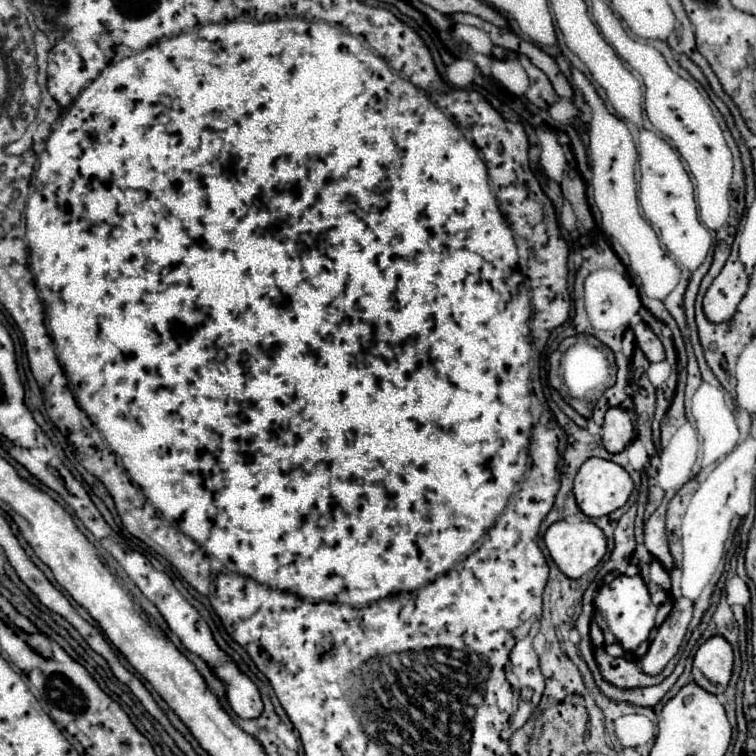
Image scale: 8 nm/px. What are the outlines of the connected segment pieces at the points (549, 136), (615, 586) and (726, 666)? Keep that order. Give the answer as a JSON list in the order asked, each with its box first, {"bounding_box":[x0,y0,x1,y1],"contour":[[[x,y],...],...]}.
[{"bounding_box":[537,131,567,183],"contour":[[[537,131],[537,137],[541,141],[539,163],[541,163],[547,179],[551,179],[555,183],[561,183],[567,161],[565,161],[561,145],[557,143],[557,137],[553,133],[549,133],[549,131]]]},{"bounding_box":[593,575,657,653],"contour":[[[641,575],[615,577],[613,583],[599,589],[593,605],[595,605],[595,621],[601,625],[601,629],[605,633],[605,645],[619,641],[627,653],[635,651],[637,645],[643,643],[649,637],[651,629],[655,627],[657,607],[653,605],[651,593],[649,593],[645,581],[641,579]]]},{"bounding_box":[693,635,733,695],"contour":[[[723,635],[709,637],[695,653],[693,681],[719,695],[725,691],[733,671],[733,649]]]}]

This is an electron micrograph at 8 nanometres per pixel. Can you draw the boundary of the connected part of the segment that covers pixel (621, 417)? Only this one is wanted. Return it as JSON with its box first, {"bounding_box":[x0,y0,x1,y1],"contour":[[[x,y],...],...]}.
{"bounding_box":[601,407,633,453],"contour":[[[611,407],[605,413],[601,437],[603,437],[603,445],[609,453],[619,453],[627,447],[627,443],[633,439],[633,423],[625,409]]]}

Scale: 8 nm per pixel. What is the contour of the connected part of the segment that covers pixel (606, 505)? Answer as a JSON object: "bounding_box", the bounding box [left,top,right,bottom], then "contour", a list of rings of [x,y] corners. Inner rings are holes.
{"bounding_box":[573,457,633,517],"contour":[[[599,457],[587,459],[579,467],[577,477],[575,477],[575,489],[573,489],[573,493],[577,497],[577,505],[581,507],[581,511],[587,517],[603,517],[603,515],[613,513],[615,509],[619,509],[627,503],[631,491],[633,491],[633,481],[631,481],[629,473],[621,465],[607,461],[607,459],[599,459]]]}

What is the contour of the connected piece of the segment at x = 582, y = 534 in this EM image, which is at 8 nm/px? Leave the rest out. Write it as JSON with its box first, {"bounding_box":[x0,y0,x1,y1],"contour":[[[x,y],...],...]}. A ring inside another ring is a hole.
{"bounding_box":[545,521,607,579],"contour":[[[557,521],[553,523],[545,537],[545,547],[551,555],[551,559],[557,563],[557,567],[571,579],[579,579],[587,571],[591,571],[607,553],[607,543],[603,531],[593,523],[593,521],[577,521],[577,523],[567,523],[567,521]]]}

